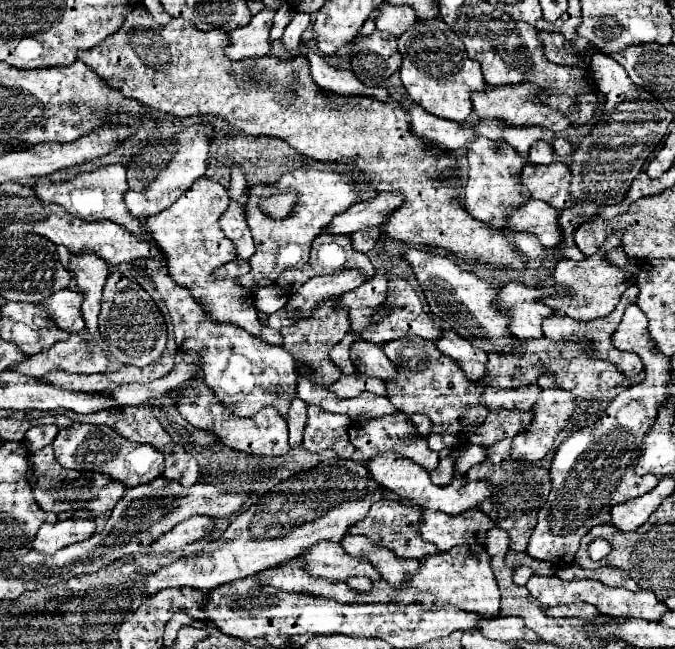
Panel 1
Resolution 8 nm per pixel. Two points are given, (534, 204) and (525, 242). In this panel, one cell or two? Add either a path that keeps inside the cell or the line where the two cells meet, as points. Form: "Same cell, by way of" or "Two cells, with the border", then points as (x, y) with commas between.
Two cells, with the border (513, 232), (532, 233), (533, 235), (535, 235), (535, 237), (537, 237), (537, 239), (540, 241), (540, 244), (543, 245), (546, 251)

